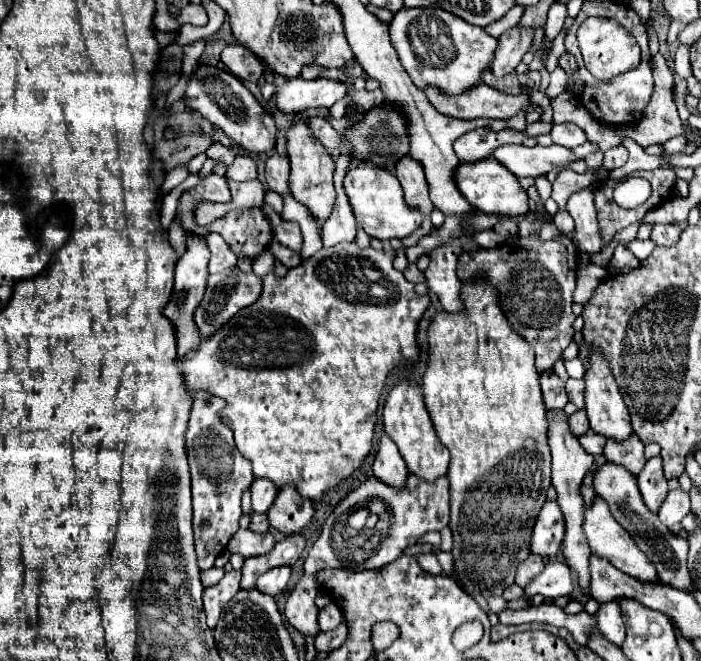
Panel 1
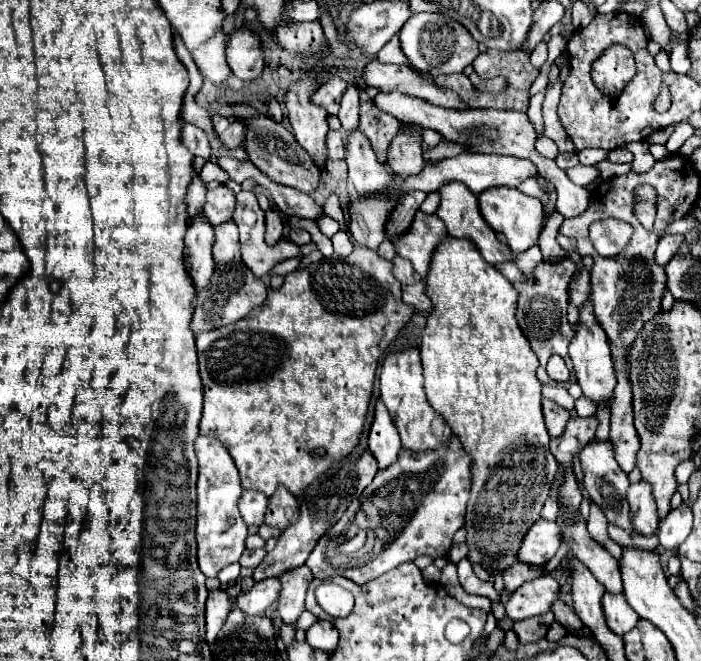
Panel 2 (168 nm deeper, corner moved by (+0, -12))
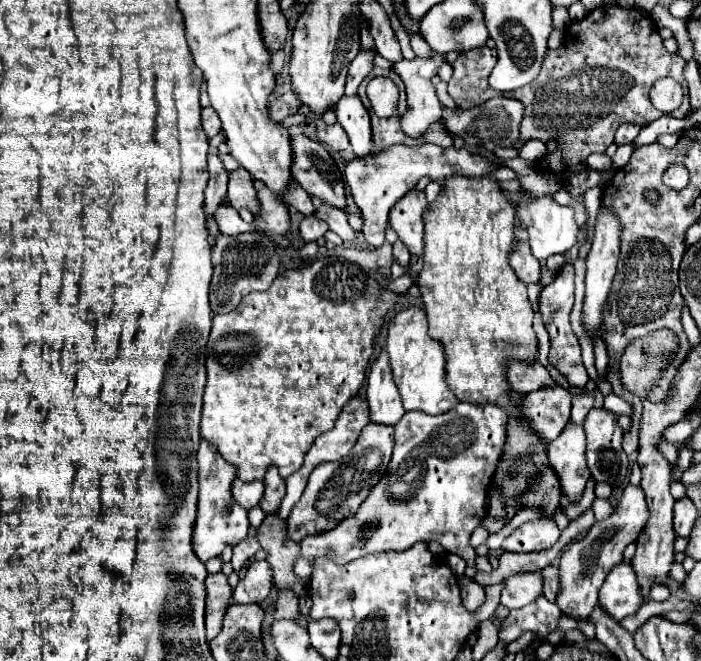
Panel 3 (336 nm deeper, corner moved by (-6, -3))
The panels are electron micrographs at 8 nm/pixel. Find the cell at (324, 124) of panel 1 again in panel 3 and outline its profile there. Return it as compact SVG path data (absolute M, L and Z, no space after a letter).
M340 123L324 125L322 129L318 129L316 137L318 137L318 141L326 143L334 151L346 151L350 147L348 135L346 135L346 131L342 131L342 125Z

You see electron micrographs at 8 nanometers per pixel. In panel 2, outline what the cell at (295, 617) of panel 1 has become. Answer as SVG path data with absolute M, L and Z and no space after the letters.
M300 566L296 570L284 572L280 580L282 580L282 592L278 598L278 614L284 624L296 624L298 616L306 610L304 596L308 584L312 582L312 572L308 566Z

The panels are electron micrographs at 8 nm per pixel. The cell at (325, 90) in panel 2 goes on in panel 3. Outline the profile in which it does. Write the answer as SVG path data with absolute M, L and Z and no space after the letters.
M370 49L370 51L360 51L356 55L356 59L350 63L350 69L348 69L348 79L346 79L346 93L348 95L354 95L358 91L358 85L362 83L362 79L374 69L374 55L376 55L376 49Z

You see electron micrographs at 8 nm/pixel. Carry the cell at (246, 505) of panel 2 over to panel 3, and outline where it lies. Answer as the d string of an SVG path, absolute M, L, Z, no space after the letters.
M236 479L236 483L232 483L232 489L230 489L230 491L232 491L234 501L236 501L240 507L252 509L252 507L256 507L256 505L260 503L260 499L262 499L264 483L262 483L262 481L250 481L250 483L246 483L246 481Z

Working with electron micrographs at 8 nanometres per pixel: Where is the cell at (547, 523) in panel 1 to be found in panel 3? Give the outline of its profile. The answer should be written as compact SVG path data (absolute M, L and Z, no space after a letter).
M536 519L520 525L512 535L508 535L502 543L504 551L514 553L532 553L550 549L560 537L560 529L556 523L548 519Z

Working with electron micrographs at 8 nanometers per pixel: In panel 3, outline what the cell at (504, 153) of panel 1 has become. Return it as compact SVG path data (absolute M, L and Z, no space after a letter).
M432 143L424 145L390 145L378 153L366 155L366 159L352 157L344 165L344 179L348 187L352 189L352 197L356 205L362 211L364 217L364 229L362 235L372 247L380 247L384 243L384 231L388 227L388 213L394 207L396 201L400 201L422 177L430 177L432 181L444 181L454 175L464 175L464 177L484 177L492 175L494 169L498 167L490 159L470 153L468 149L444 149Z

